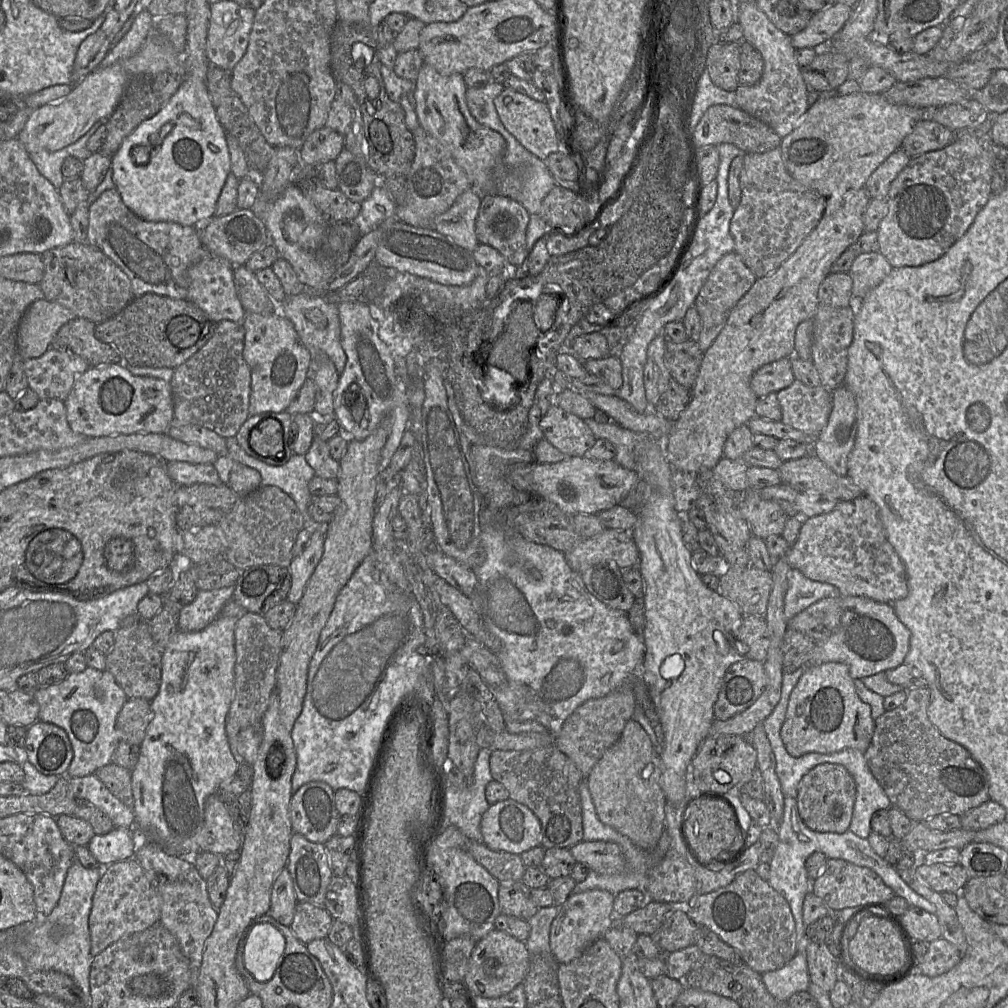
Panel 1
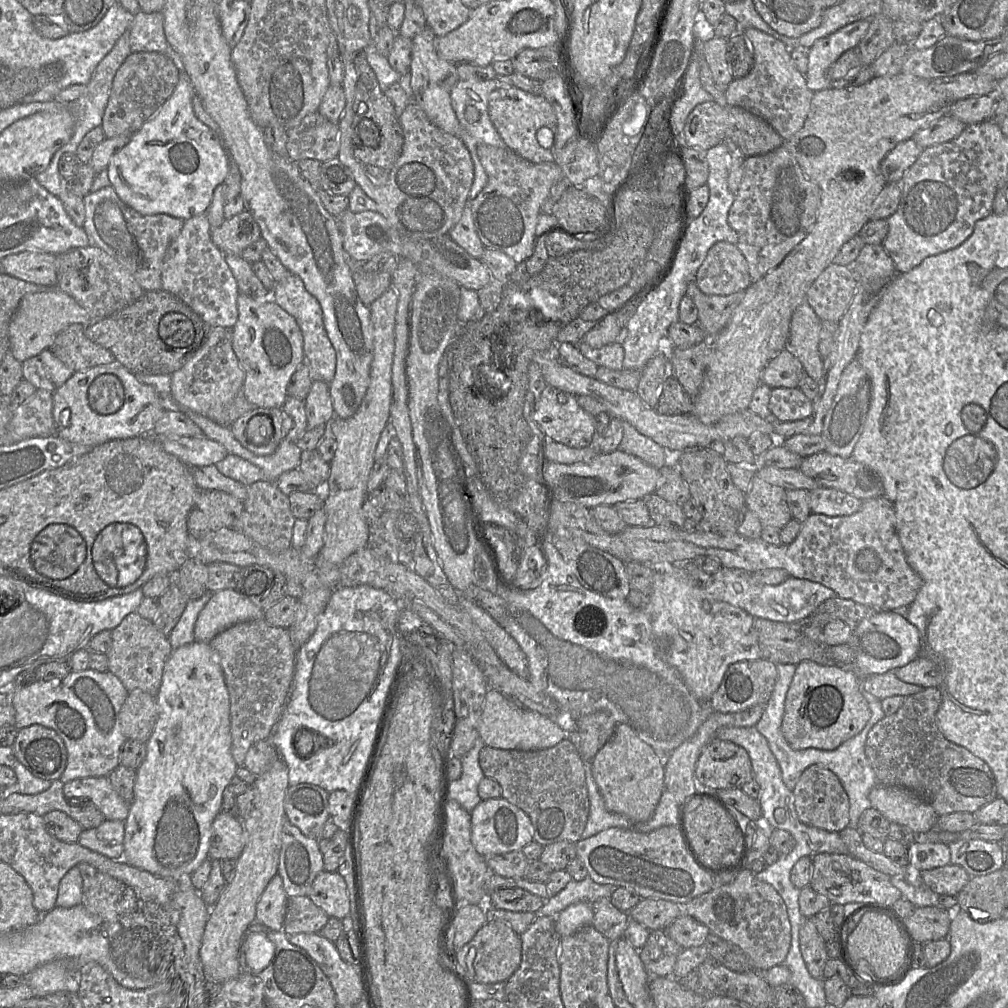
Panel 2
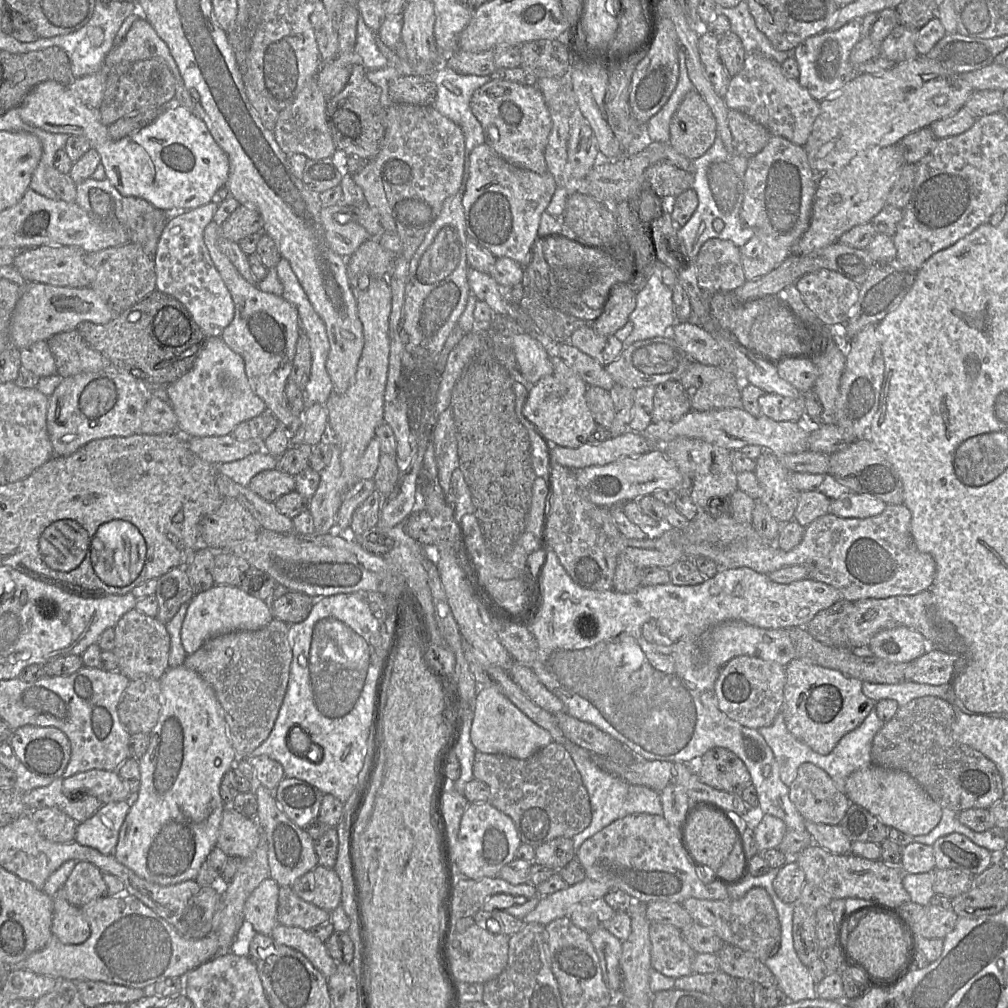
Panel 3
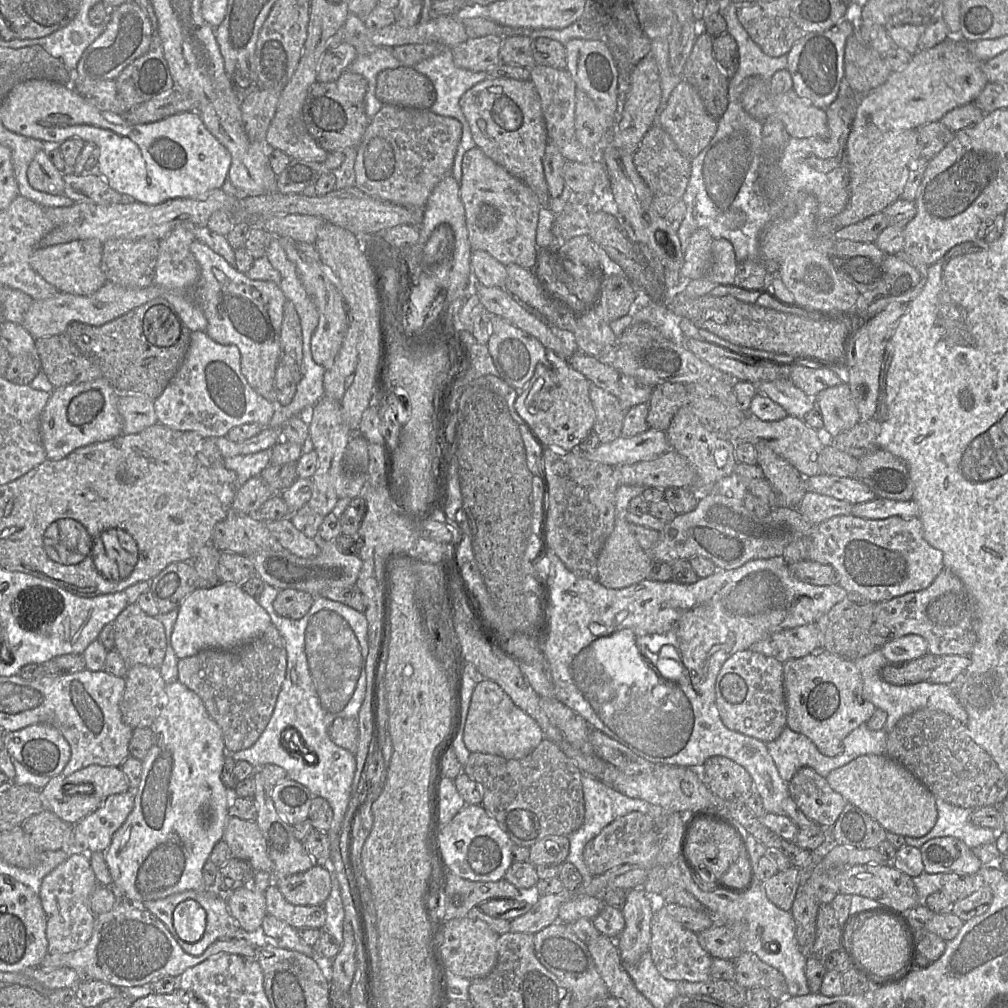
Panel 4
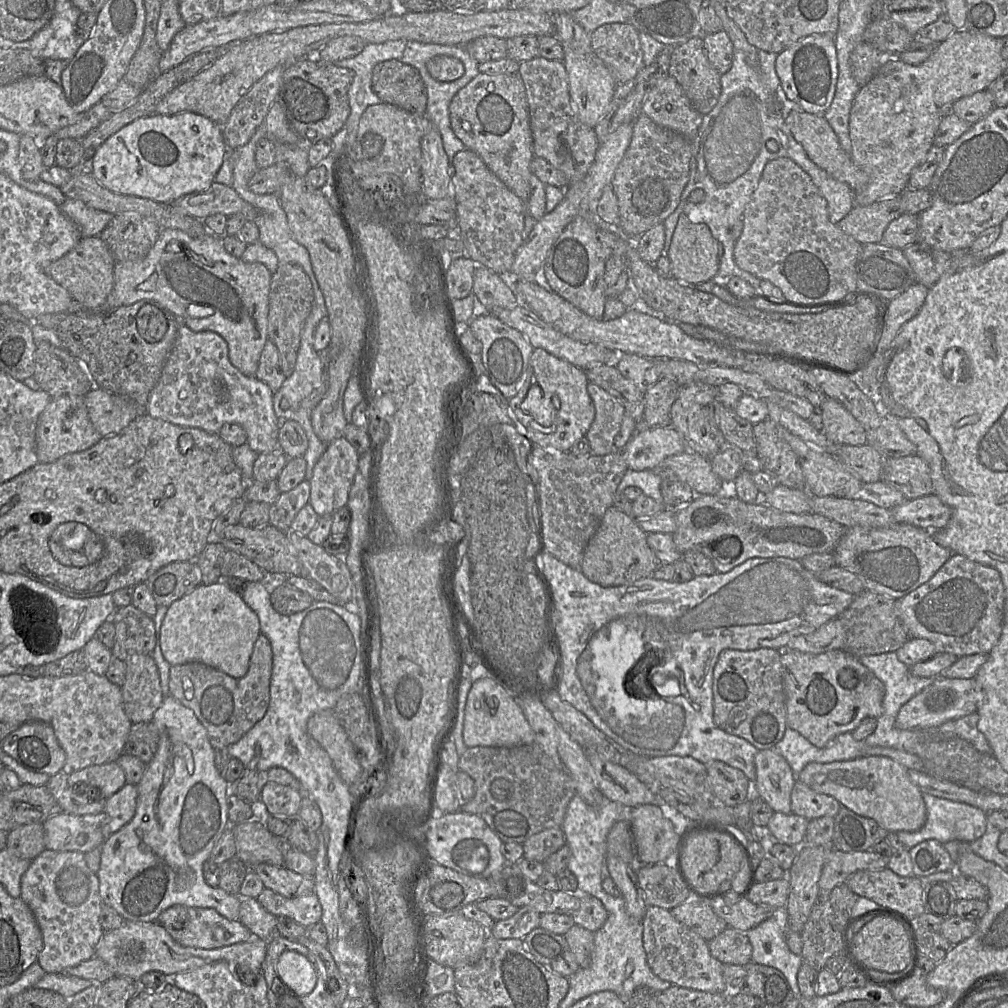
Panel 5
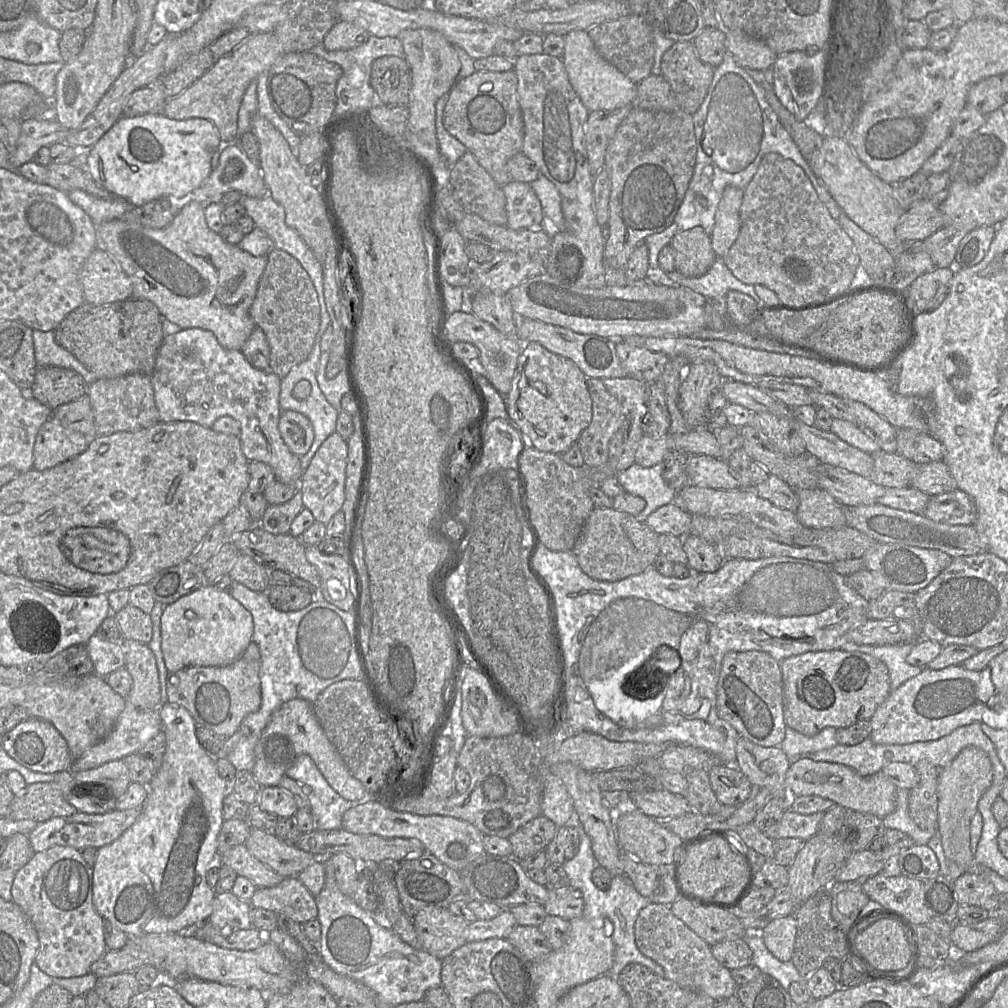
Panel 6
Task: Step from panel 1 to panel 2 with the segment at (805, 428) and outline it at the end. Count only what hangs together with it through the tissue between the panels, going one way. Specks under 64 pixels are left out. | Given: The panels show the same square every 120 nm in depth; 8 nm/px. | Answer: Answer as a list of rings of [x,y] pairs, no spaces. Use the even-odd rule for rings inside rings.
[[[774,388],[771,391],[769,409],[773,420],[793,422],[804,420],[813,412],[811,401],[797,388]]]

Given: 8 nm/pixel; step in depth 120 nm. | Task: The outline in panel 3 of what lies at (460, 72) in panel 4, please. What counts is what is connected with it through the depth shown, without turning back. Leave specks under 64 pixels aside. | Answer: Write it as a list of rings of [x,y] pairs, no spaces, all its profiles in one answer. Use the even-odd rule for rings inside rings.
[[[447,65],[435,71],[430,78],[437,88],[437,97],[433,107],[462,129],[465,137],[465,157],[470,158],[471,151],[476,146],[485,143],[482,126],[471,111],[470,100],[474,91],[490,82],[491,78],[490,76],[458,74]]]

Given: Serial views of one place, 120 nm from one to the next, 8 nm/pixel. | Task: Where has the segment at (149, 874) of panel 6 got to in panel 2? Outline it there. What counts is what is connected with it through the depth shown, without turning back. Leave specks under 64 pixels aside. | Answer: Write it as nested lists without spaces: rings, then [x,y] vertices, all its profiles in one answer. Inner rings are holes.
[[[194,641],[172,651],[165,663],[161,686],[156,694],[158,705],[158,718],[154,729],[146,742],[146,755],[140,766],[136,769],[134,785],[134,798],[130,804],[129,814],[125,819],[124,853],[123,860],[140,870],[152,875],[178,880],[182,875],[191,875],[206,859],[209,858],[212,823],[216,815],[222,811],[222,795],[230,780],[236,775],[237,764],[233,758],[230,730],[230,698],[226,686],[223,670],[218,656],[208,642]],[[276,874],[269,881],[257,902],[255,922],[273,931],[282,930],[288,898],[283,888],[282,878],[279,874]]]

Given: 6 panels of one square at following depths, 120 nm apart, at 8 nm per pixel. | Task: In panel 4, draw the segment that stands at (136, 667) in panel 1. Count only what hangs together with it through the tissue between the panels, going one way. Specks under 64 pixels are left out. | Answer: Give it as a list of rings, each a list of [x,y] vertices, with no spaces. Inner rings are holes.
[[[137,603],[128,604],[113,622],[116,650],[127,667],[146,665],[159,669],[167,642],[158,617],[146,614]]]

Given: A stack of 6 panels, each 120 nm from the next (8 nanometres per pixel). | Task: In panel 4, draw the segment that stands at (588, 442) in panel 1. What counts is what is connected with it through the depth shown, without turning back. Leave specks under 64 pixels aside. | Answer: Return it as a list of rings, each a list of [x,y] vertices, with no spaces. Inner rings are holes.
[[[551,350],[536,367],[530,381],[518,392],[515,400],[517,414],[535,437],[547,448],[576,451],[592,431],[596,415],[590,399],[590,381],[567,361]]]

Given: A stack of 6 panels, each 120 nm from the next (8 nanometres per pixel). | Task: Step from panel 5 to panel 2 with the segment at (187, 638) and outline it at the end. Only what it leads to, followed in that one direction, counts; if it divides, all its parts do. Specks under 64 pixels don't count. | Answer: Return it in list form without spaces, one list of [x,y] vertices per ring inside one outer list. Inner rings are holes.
[[[235,589],[212,593],[194,626],[197,642],[208,642],[226,628],[241,622],[264,619],[265,612]]]

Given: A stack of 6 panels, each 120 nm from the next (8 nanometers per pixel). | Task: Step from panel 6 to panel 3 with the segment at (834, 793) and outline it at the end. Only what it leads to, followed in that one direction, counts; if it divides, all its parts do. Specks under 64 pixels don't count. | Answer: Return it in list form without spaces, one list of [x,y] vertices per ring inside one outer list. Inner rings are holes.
[[[875,765],[853,772],[846,780],[845,794],[852,804],[859,805],[877,817],[882,824],[909,836],[929,834],[940,822],[942,807],[907,772],[887,769]]]

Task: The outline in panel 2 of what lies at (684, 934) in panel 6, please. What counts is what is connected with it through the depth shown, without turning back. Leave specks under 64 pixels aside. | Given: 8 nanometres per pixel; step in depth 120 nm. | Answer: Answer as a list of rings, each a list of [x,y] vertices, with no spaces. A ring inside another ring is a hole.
[[[655,930],[650,931],[645,945],[639,950],[639,957],[652,977],[670,977],[682,950],[665,931]]]

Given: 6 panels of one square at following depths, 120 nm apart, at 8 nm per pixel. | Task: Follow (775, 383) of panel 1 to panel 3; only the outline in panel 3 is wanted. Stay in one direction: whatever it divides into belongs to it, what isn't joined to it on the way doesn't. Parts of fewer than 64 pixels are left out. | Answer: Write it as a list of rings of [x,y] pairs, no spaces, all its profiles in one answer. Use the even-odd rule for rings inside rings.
[[[792,357],[770,361],[776,364],[780,377],[789,382],[801,393],[814,389],[818,378],[818,368],[813,361]]]

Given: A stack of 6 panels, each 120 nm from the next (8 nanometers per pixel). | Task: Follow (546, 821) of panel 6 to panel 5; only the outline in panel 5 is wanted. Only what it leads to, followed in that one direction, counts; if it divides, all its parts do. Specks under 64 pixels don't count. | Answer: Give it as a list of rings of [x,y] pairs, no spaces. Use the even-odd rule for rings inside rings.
[[[560,827],[544,829],[522,843],[523,858],[543,862],[565,844],[565,837]]]

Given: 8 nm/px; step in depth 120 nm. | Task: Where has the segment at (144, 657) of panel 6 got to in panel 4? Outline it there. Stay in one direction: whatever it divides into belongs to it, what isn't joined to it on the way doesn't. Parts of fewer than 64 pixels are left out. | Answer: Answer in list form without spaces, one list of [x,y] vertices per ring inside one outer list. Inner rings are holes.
[[[141,664],[128,667],[119,703],[123,722],[132,729],[150,727],[164,703],[165,685],[159,669]]]

